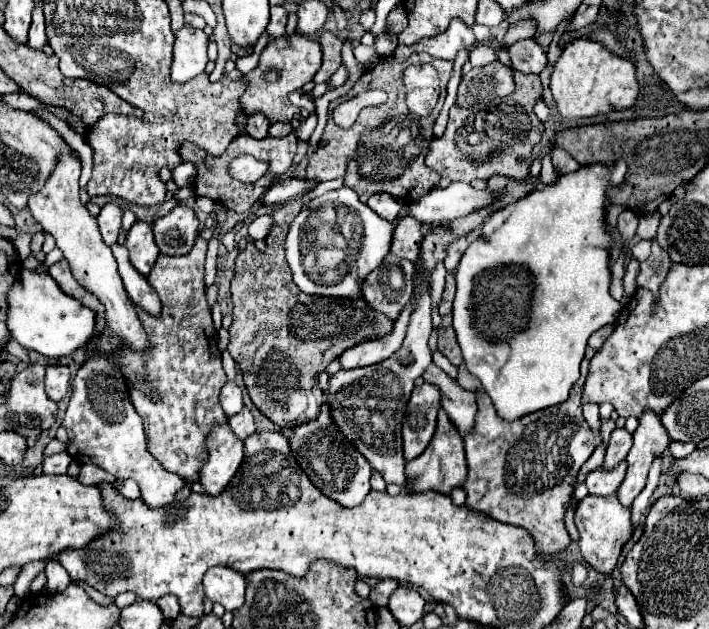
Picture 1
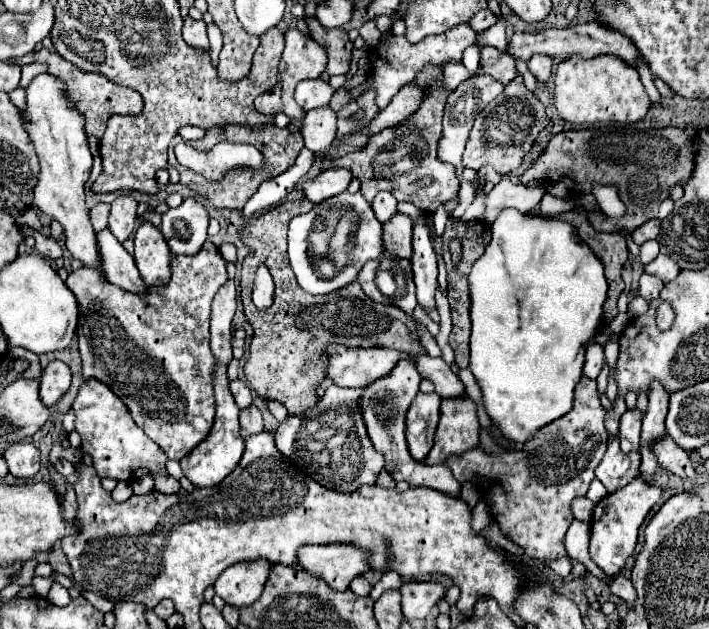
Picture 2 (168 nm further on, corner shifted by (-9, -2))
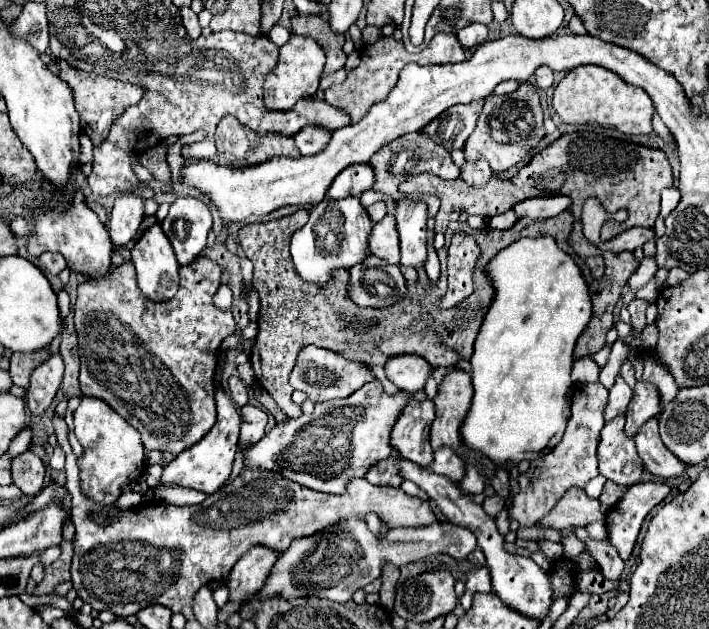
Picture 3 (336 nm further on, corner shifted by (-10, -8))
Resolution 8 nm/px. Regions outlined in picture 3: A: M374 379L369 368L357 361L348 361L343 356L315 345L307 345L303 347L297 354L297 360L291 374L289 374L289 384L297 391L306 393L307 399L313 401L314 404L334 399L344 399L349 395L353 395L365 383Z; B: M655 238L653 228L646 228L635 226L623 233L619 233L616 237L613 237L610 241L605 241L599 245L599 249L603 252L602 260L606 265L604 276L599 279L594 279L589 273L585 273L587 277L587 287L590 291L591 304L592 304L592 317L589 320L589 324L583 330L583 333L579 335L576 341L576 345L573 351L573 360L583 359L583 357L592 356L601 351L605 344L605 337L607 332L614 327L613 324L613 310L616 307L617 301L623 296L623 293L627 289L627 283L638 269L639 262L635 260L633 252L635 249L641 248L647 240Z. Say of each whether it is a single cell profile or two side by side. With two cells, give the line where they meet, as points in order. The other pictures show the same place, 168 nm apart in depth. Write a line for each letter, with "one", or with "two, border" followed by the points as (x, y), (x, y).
A: one
B: two, border (631, 252), (623, 250), (620, 252), (605, 251), (603, 253)

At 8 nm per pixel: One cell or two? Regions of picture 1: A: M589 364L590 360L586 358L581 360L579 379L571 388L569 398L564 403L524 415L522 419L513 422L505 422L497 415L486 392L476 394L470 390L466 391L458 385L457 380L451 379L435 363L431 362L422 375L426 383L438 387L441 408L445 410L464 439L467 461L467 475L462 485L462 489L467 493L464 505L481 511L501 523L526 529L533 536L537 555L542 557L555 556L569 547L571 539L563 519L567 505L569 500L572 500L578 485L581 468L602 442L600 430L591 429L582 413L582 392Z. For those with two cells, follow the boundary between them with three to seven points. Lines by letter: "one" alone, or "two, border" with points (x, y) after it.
A: two, border (478, 394), (476, 396), (477, 410), (474, 422), (464, 436)

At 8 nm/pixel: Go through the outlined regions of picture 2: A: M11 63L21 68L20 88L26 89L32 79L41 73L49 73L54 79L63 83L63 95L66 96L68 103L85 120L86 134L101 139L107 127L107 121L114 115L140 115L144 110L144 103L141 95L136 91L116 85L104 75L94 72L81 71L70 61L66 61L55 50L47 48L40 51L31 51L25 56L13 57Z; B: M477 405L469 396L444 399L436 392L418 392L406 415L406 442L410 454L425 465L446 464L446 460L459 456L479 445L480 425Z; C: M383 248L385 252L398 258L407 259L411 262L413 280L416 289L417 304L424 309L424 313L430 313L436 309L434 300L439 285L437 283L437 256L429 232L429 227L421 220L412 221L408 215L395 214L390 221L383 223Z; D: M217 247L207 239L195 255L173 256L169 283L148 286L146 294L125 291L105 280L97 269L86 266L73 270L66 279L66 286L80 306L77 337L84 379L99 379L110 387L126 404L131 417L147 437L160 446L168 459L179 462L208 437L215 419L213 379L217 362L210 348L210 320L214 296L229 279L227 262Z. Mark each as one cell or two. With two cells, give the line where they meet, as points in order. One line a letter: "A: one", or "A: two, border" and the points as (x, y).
A: two, border (20, 67), (29, 62), (42, 62), (47, 66), (47, 71)
B: two, border (442, 398), (433, 443), (424, 457), (424, 461)
C: two, border (413, 221), (412, 251), (409, 260)
D: one

